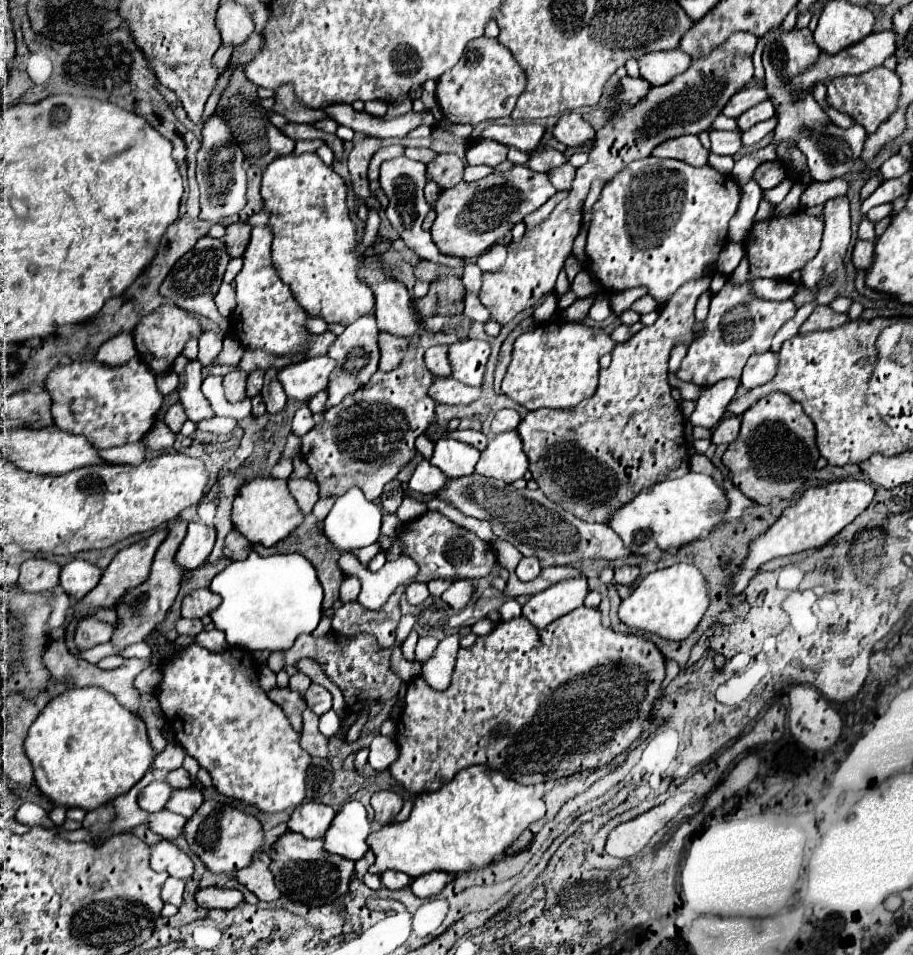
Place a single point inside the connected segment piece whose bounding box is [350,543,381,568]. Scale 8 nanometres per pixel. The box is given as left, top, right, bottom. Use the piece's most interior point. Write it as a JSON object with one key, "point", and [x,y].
{"point":[364,555]}

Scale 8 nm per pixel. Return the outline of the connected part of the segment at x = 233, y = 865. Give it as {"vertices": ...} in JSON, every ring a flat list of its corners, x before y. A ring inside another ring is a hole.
{"vertices":[[205,801,185,825,185,839,195,855,211,873,237,873,253,861,253,855,265,845,259,819,237,807,221,807,217,801]]}

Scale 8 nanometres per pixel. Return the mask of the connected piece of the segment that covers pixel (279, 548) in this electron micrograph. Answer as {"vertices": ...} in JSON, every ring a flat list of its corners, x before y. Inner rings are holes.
{"vertices":[[307,515,305,521,303,521,303,527,297,527,297,531,293,531,275,547,266,548,260,544,254,544,254,550,263,557,275,554,303,553,305,559,309,559,311,565,315,567,315,571,317,571,317,579,319,579,319,583,323,585,323,591,325,591,323,609,331,607,331,605,339,599,339,587,341,587,341,583,343,583,343,579,345,579,343,571,341,571,339,565,337,565,339,551,333,549,333,545,331,545,331,543,329,543,329,541,317,531,317,517,315,517,315,515]]}

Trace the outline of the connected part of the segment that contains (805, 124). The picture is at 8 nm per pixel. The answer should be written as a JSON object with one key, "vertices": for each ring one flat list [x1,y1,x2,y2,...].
{"vertices":[[775,27,773,31,769,31,765,35,765,51,763,51,763,67,765,67,765,87,769,91,769,99,775,107,775,115,777,115,777,127,775,127,775,137,769,145,777,145,777,141,789,141,793,139,793,143,797,145,797,149,801,149,801,153,807,157,807,163,809,163,809,171,811,171,811,177,819,183,827,183,831,179,839,178,847,175,855,161,861,157,861,151,863,151,863,143,867,139,867,133,865,129,859,125,859,123,853,123,849,129,841,129,839,125,835,125,829,115,823,111,823,107,815,101,813,97,813,91,811,89,803,89,803,87,791,87,787,81,791,81,795,75,801,75,803,71,807,71,811,65,817,63,819,55,821,55,821,49,815,45,813,41,813,33,809,29,803,28,801,31,793,29,789,33,781,33,781,27]]}

